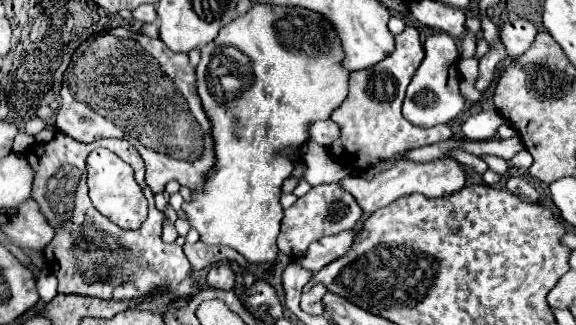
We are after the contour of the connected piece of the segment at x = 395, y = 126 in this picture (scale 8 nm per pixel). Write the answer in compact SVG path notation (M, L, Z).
M407 25L403 33L395 35L395 51L369 69L351 73L347 99L331 113L331 119L339 125L341 137L329 145L335 159L349 165L351 169L365 171L373 163L387 161L389 157L401 153L405 147L433 145L453 137L449 125L437 125L431 129L415 127L401 115L401 103L405 97L405 87L413 79L417 67L423 61L423 45L415 27Z

